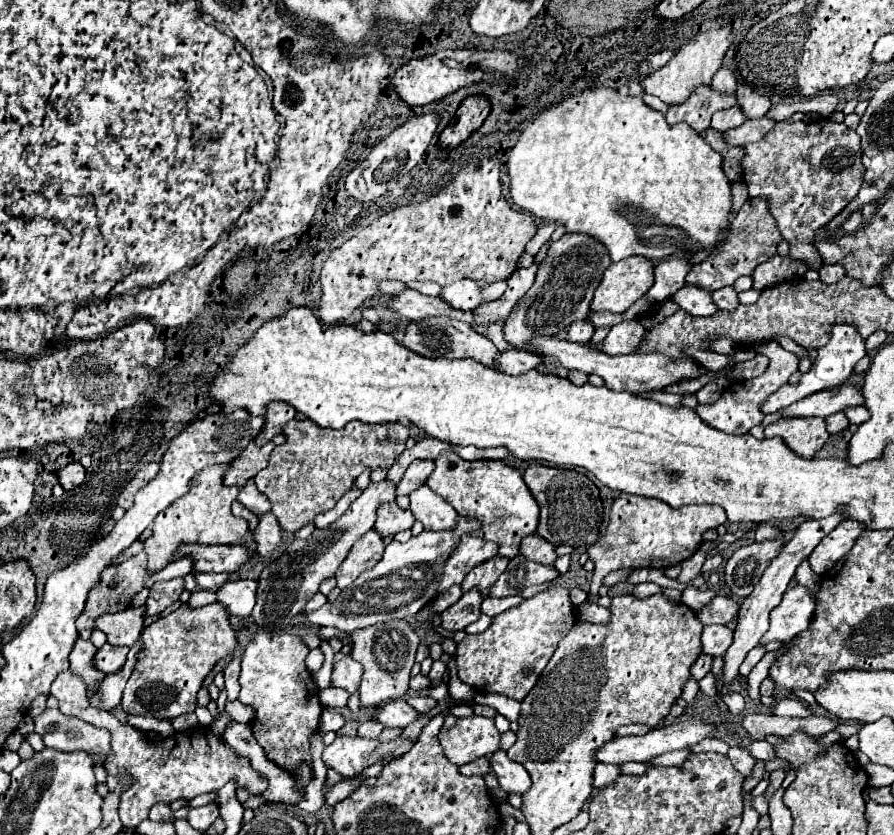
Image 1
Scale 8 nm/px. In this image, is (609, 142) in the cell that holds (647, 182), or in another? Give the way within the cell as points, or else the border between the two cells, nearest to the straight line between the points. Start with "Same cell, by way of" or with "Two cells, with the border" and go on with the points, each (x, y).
Same cell, by way of (615, 161)

